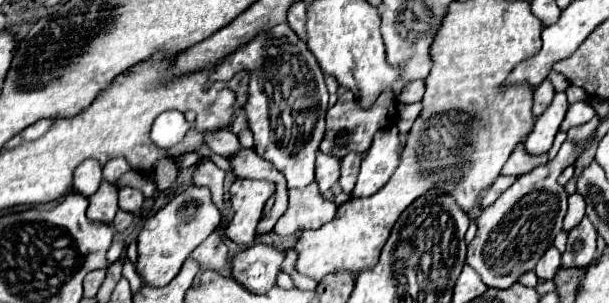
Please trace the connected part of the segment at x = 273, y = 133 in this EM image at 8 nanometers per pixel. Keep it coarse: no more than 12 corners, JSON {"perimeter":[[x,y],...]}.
{"perimeter":[[275,25],[217,67],[251,73],[257,155],[287,189],[315,179],[329,97],[291,27]]}

